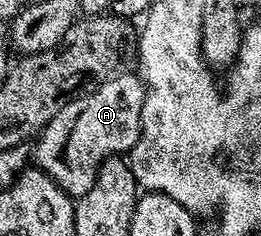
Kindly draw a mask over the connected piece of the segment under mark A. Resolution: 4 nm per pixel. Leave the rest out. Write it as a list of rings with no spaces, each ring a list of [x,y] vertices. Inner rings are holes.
[[[118,73],[93,91],[70,101],[34,140],[36,148],[31,148],[31,162],[46,172],[73,200],[90,193],[90,185],[94,185],[100,166],[110,158],[131,152],[140,136],[144,82],[139,74],[124,74]]]

